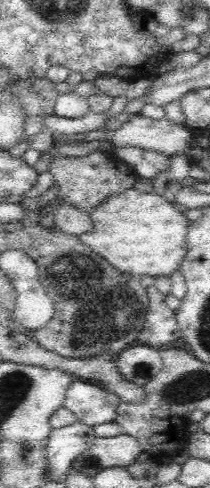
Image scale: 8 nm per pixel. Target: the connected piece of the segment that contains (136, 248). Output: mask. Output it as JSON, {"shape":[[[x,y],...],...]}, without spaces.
{"shape":[[[133,187],[121,194],[113,194],[105,198],[105,202],[101,202],[90,217],[93,230],[77,236],[79,241],[122,273],[134,277],[169,277],[179,269],[187,254],[185,238],[191,222],[185,217],[184,209],[152,191],[145,193]]]}

